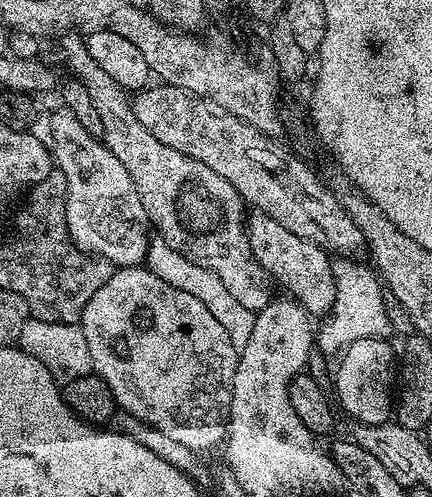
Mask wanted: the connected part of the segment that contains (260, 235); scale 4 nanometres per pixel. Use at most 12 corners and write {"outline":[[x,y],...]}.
{"outline":[[273,217],[246,220],[255,260],[307,314],[330,312],[332,256]]}

